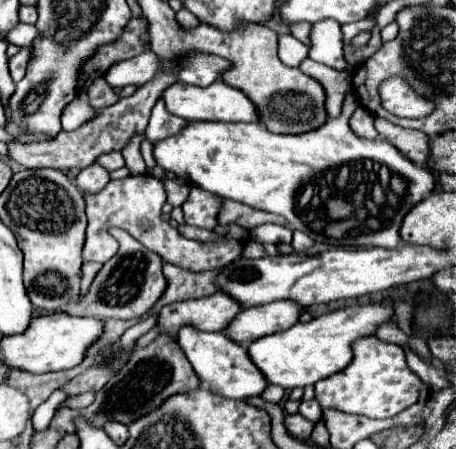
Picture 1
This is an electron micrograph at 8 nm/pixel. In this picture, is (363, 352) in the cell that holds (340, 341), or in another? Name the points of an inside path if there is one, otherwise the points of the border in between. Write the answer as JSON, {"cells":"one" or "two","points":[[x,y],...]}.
{"cells":"two","points":[[314,385],[316,382],[332,376],[332,374],[337,374],[340,370],[346,368],[353,358],[352,344],[358,338],[373,335]]}

